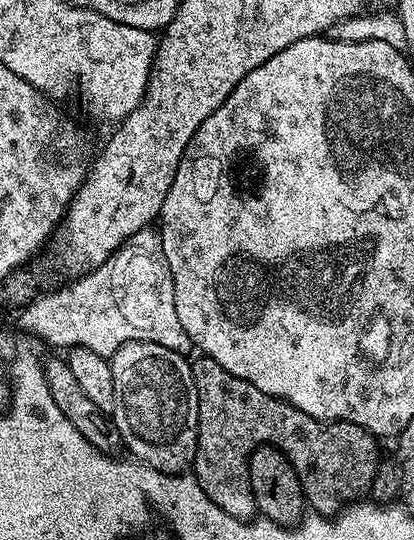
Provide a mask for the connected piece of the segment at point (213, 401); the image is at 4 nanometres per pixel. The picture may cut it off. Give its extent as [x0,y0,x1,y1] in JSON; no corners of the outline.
[190,355,380,522]

